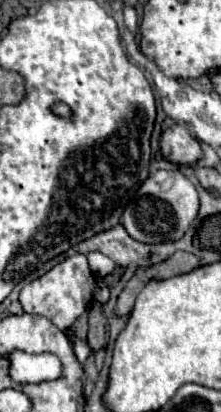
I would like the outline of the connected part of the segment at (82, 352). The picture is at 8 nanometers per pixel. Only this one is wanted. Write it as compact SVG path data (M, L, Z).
M74 338L74 352L76 352L78 362L80 362L82 368L84 368L84 366L86 366L86 360L88 360L88 356L90 356L90 348L88 348L88 344L82 342L82 340L78 340L78 338Z

